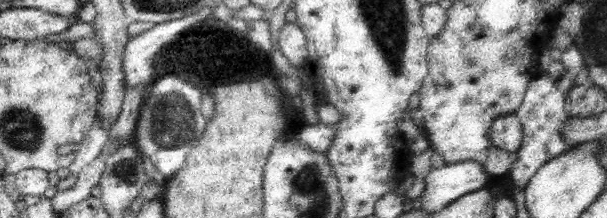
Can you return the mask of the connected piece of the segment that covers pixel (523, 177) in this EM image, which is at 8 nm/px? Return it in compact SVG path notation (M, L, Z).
M539 72L537 77L531 80L524 94L523 102L516 108L515 115L521 123L523 131L522 143L518 150L518 157L509 169L512 189L523 189L527 186L531 177L554 156L565 152L569 146L565 141L565 135L561 126L572 118L565 111L565 94L553 87L553 80L545 72Z

